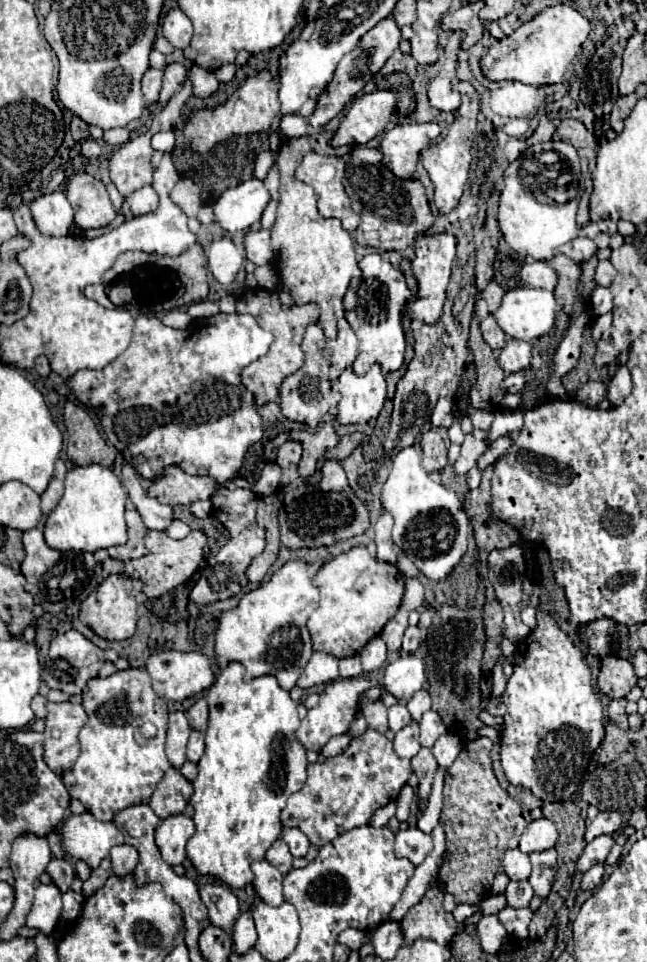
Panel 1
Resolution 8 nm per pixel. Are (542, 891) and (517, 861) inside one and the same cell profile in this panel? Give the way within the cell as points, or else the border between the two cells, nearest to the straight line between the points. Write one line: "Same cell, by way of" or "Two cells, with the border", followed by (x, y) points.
Two cells, with the border (528, 880), (532, 872), (532, 864), (529, 855)

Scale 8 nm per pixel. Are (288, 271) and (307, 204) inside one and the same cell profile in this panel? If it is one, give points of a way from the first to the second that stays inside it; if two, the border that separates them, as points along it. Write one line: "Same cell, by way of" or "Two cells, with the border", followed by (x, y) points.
Same cell, by way of (297, 238)

